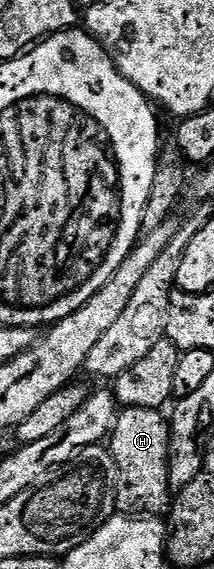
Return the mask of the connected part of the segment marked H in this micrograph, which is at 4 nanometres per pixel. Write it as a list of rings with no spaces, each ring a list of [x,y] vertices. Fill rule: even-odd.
[[[134,407],[117,416],[110,434],[116,464],[116,508],[124,515],[164,515],[170,509],[170,421],[161,410]],[[164,416],[164,417],[163,417]]]

